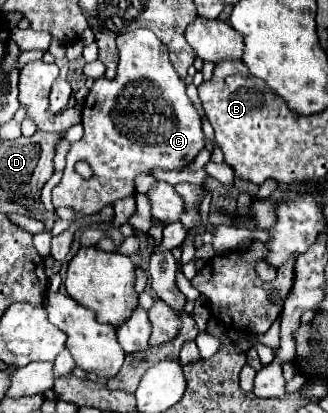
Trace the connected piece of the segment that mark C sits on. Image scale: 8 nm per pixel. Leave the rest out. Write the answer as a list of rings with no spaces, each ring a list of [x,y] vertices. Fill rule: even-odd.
[[[136,29],[130,33],[122,33],[116,39],[116,45],[120,53],[118,73],[114,79],[108,79],[108,77],[96,79],[94,87],[90,89],[84,101],[84,107],[82,107],[84,135],[68,149],[64,177],[52,189],[54,209],[72,207],[80,215],[98,213],[104,205],[134,195],[136,193],[134,179],[138,175],[150,175],[152,169],[184,169],[204,149],[200,115],[192,105],[190,97],[186,95],[184,81],[180,81],[178,73],[170,63],[166,45],[150,29]],[[78,161],[86,161],[92,167],[90,179],[84,179],[82,175],[76,173]]]

